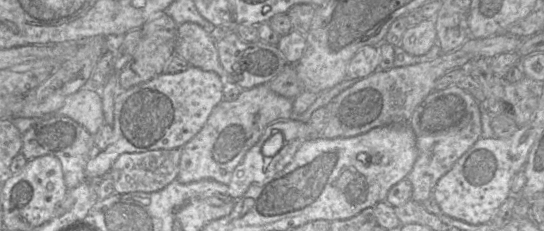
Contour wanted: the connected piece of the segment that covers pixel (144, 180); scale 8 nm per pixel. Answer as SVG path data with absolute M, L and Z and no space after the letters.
M158 149L123 153L113 163L110 174L119 194L156 192L177 179L181 149Z

